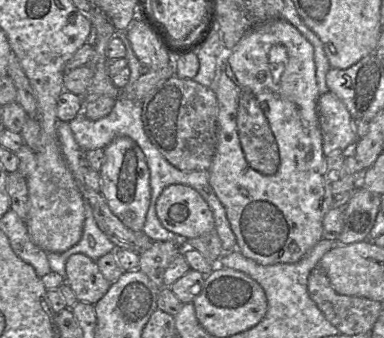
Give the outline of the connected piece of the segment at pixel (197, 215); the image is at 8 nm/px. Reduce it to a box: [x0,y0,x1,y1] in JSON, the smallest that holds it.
[156,185,215,240]

